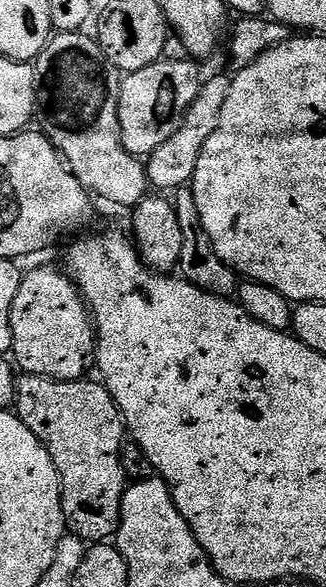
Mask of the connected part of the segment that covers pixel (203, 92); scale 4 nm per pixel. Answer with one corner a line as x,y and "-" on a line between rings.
229,74
214,75
207,83
205,80
199,86
196,101
192,101
192,105
186,114
186,120
183,121
180,130
172,133
172,137
168,137
168,141
164,141
164,145
160,145
160,149
153,151
145,160
146,175
150,178
151,188
162,193
177,193
191,186
196,173
196,161
200,161
200,153
204,149
208,137
212,137
220,113
224,109
224,101
228,97
230,81
231,76

